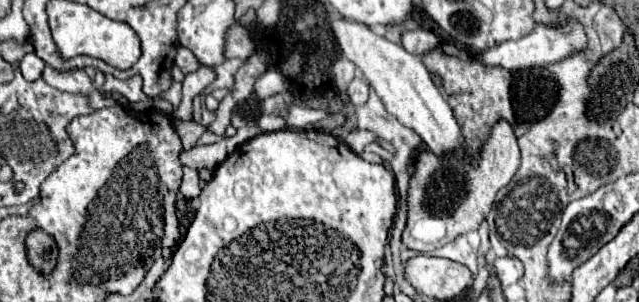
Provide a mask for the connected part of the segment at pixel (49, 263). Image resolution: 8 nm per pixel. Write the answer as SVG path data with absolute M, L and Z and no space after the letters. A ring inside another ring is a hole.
M33 229L25 239L25 247L29 263L41 275L49 275L57 267L59 247L55 239L51 239L51 235L47 235L43 229Z

